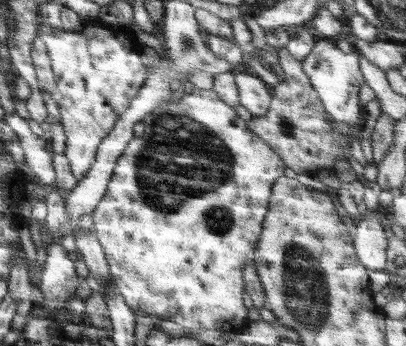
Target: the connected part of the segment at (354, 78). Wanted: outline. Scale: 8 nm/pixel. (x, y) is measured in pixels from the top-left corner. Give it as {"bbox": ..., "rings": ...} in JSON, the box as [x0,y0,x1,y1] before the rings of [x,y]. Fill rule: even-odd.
{"bbox":[300,37,364,127],"rings":[[[318,37],[312,52],[300,61],[303,71],[325,107],[325,112],[331,116],[331,120],[356,127],[361,114],[364,114],[364,107],[358,100],[361,84],[364,83],[359,58],[355,52],[344,53],[339,50],[334,38]]]}

